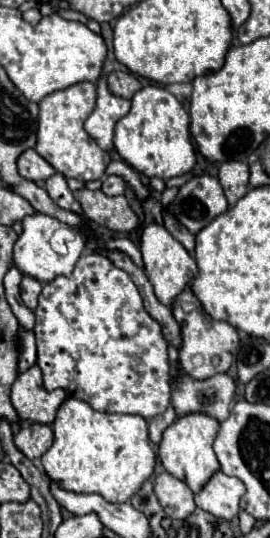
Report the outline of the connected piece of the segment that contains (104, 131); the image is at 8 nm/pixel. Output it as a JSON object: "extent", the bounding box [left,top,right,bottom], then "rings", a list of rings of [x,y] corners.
{"extent":[84,74,130,150],"rings":[[[104,74],[98,78],[96,86],[98,86],[96,108],[84,122],[84,130],[96,140],[96,144],[102,150],[110,150],[114,138],[114,124],[130,110],[130,100],[112,94]]]}

